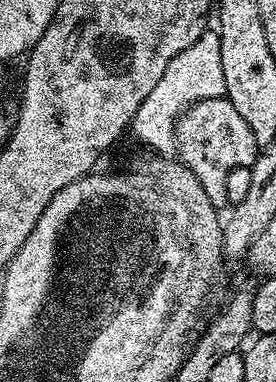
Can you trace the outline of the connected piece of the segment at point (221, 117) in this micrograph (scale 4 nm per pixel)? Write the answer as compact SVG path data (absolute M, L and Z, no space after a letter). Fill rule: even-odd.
M215 97L202 99L189 105L176 120L176 152L175 156L202 183L202 191L206 191L206 199L217 211L229 208L226 195L226 179L230 171L238 167L251 167L258 156L258 146L254 139L254 131L243 121L242 115L234 108L228 98Z

